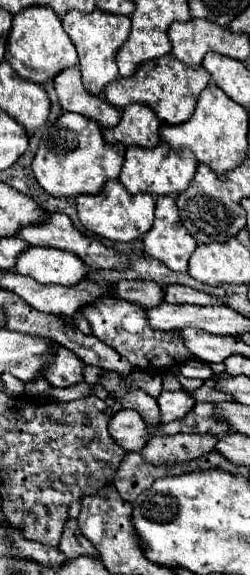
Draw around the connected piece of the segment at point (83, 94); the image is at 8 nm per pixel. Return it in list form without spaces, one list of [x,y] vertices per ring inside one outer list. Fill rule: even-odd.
[[[77,66],[63,70],[55,76],[55,90],[63,112],[77,112],[83,114],[89,120],[95,120],[101,128],[113,128],[117,126],[121,118],[121,110],[115,106],[109,106],[101,96],[91,96],[87,90],[83,90],[81,84],[81,72]]]

